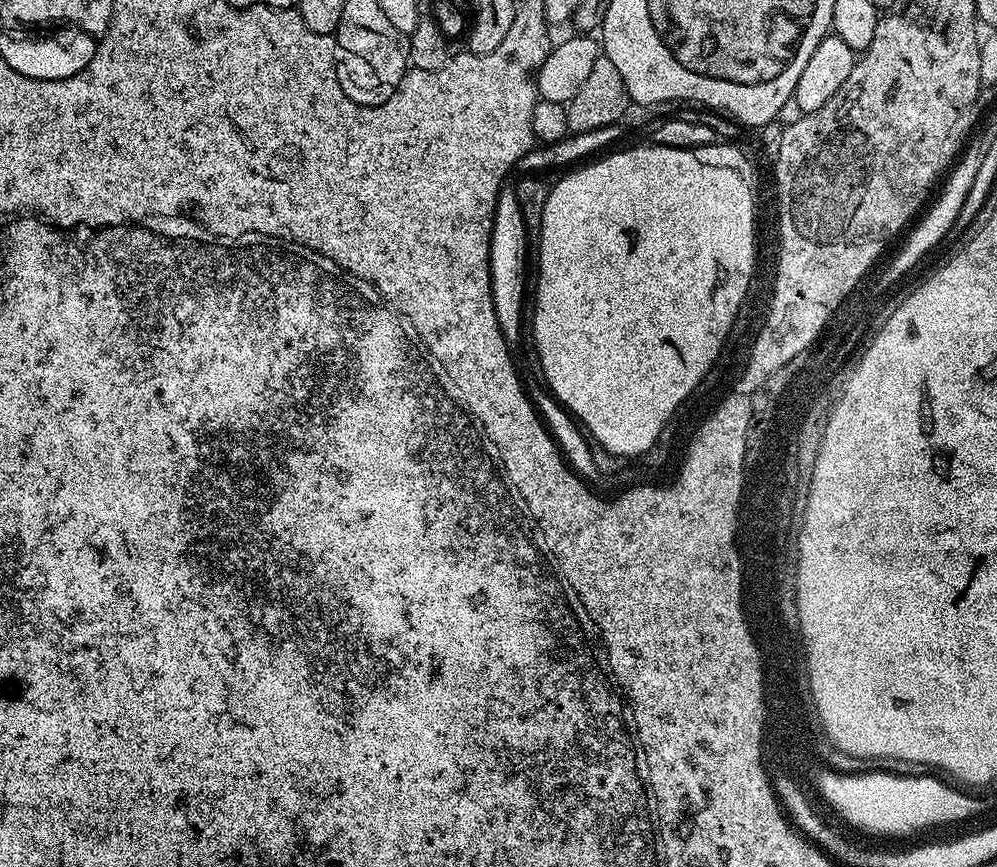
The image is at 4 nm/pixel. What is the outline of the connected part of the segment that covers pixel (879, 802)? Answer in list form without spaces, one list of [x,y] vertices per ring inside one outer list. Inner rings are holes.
[[[827,766],[821,768],[821,772],[816,776],[817,789],[815,788],[818,796],[820,791],[819,799],[843,823],[876,838],[908,836],[912,830],[928,828],[931,824],[956,824],[959,820],[968,820],[980,812],[980,804],[974,797],[959,792],[964,790],[951,783],[948,785],[935,780],[932,777],[935,775],[932,774],[891,776],[877,772],[861,772],[858,776],[850,776],[833,772]]]

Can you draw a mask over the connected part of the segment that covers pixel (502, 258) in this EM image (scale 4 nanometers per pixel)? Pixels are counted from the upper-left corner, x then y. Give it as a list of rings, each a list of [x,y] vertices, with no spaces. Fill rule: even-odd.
[[[505,184],[500,188],[495,202],[495,216],[491,228],[491,282],[492,297],[496,316],[501,320],[504,340],[510,346],[516,345],[520,332],[518,322],[522,308],[522,292],[524,290],[524,260],[526,258],[525,222],[522,218],[521,207],[518,206],[516,189],[513,185]]]

